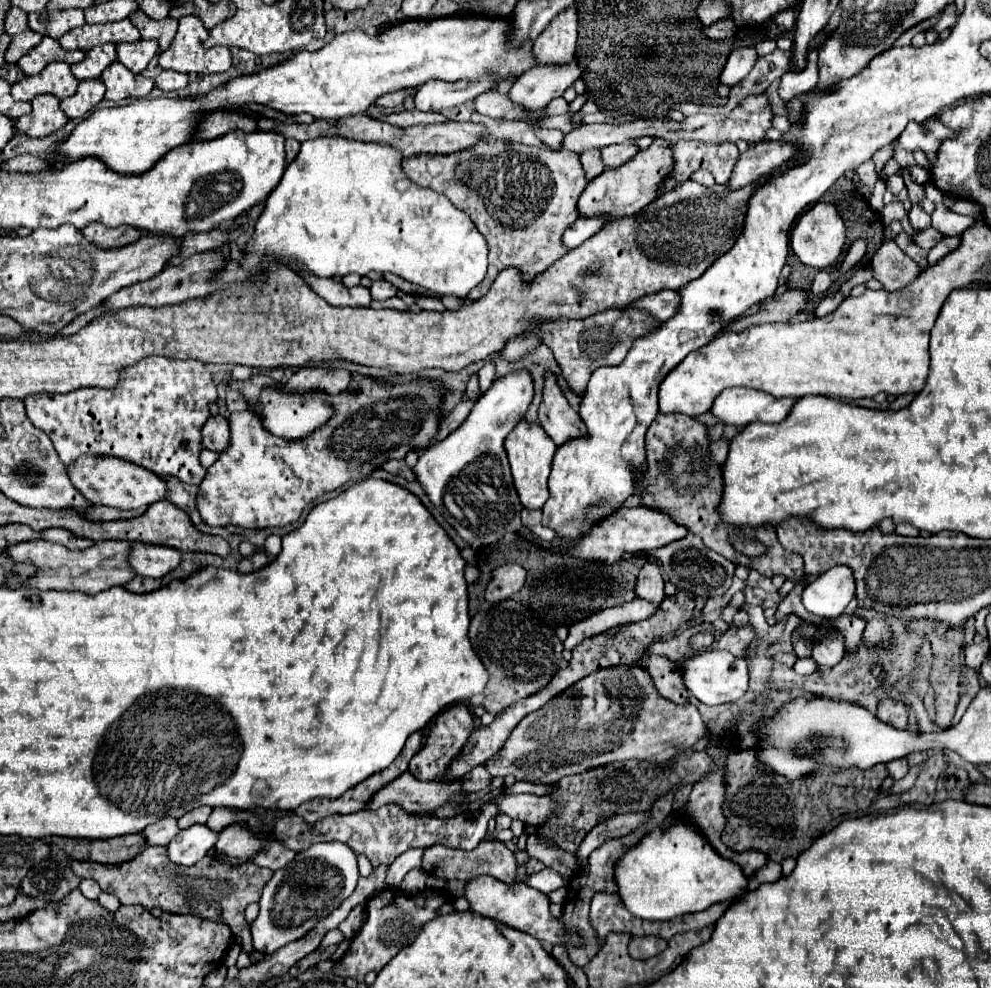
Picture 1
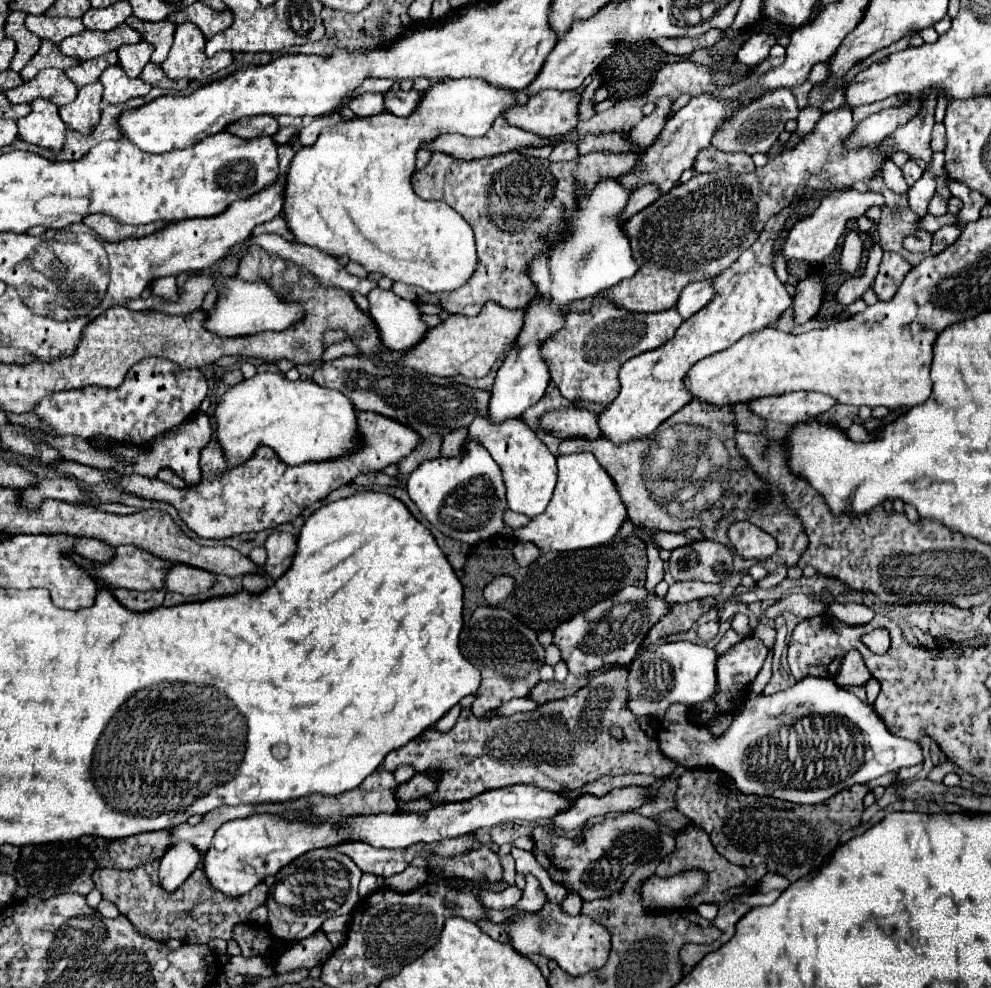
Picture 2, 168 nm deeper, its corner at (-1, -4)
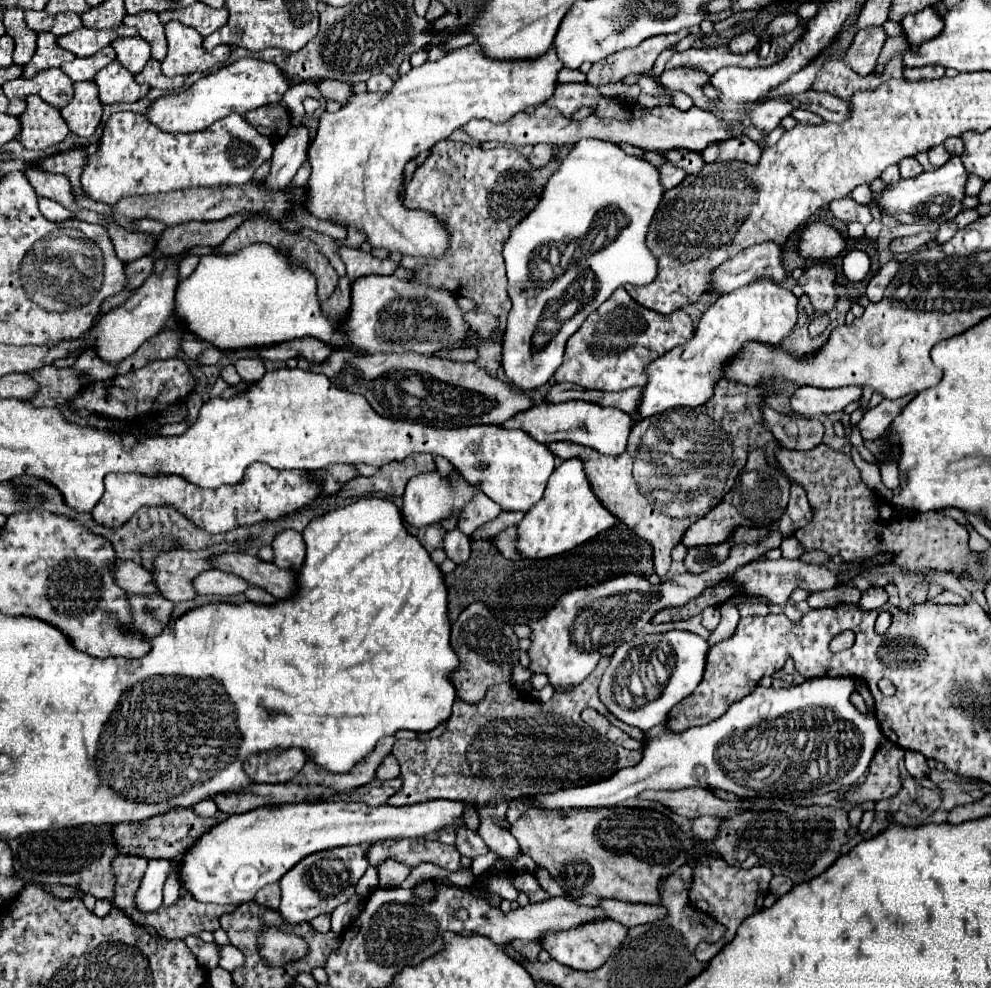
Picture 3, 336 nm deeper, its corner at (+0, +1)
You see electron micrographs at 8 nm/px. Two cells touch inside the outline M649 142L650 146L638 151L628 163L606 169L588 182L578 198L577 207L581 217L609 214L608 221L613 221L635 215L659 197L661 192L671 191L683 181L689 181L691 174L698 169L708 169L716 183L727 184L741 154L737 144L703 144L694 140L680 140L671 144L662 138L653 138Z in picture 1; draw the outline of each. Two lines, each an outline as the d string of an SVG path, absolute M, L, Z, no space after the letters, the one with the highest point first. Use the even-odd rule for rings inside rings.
M662 138L650 139L647 149L638 151L628 163L606 169L601 175L588 182L588 186L578 198L577 207L581 217L595 214L609 214L608 221L635 215L660 196L663 184L674 171L675 160L671 143Z
M694 140L674 142L671 149L674 171L663 184L661 192L671 191L683 181L689 181L691 174L698 169L708 169L716 183L727 184L741 154L737 144L703 144Z

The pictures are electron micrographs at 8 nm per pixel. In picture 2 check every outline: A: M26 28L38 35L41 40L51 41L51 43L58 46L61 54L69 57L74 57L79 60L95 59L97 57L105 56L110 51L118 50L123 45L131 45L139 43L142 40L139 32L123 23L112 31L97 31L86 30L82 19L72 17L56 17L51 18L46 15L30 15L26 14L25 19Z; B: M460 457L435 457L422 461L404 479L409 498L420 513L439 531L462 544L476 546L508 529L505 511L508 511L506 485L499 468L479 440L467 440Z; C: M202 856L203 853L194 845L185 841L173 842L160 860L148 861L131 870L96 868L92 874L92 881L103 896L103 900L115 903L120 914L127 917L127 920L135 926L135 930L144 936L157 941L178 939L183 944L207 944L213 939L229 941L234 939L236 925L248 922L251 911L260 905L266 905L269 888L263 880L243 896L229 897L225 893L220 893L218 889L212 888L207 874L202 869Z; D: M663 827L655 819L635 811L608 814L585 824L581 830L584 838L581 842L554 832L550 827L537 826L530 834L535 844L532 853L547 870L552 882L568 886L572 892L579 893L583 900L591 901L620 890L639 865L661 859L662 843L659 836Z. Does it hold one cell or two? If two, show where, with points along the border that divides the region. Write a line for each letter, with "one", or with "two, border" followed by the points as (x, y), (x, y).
A: two, border (86, 30), (66, 36), (57, 45)
B: one
C: two, border (160, 860), (157, 872), (159, 883), (168, 891), (174, 891), (200, 864)
D: one

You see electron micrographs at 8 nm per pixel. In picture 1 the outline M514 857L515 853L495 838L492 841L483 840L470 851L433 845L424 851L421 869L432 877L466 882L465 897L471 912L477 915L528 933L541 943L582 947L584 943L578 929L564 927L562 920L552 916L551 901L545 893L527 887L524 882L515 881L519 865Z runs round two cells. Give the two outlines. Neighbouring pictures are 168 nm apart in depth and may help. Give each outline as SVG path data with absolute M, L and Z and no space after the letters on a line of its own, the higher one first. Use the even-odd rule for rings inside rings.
M495 838L492 841L483 840L470 851L445 847L445 845L433 845L424 851L421 869L432 877L441 877L444 880L467 882L476 877L489 876L502 883L514 883L519 866L514 857L515 853L508 849L505 843Z
M476 877L476 879L466 882L465 897L469 901L471 912L482 917L488 917L488 919L505 925L505 927L528 933L541 943L554 946L558 944L573 945L574 947L584 945L578 934L578 929L564 927L562 920L552 916L550 911L551 901L548 896L538 889L527 887L524 882L514 880L514 883L502 883L494 877Z

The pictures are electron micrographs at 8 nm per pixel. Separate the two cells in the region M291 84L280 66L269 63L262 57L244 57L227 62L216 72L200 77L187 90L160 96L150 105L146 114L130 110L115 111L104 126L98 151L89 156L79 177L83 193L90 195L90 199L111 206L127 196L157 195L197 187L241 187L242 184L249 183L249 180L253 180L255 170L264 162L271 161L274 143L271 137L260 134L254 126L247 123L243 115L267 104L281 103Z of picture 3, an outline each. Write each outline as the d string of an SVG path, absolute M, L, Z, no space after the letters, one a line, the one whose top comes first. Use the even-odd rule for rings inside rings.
M244 57L227 62L222 68L207 76L202 76L187 90L168 92L150 105L145 116L163 132L171 135L198 132L204 130L229 114L246 115L250 110L281 103L284 93L292 83L288 81L280 66L265 61Z
M115 111L104 126L99 148L89 156L79 177L80 187L90 199L109 204L127 196L157 195L197 187L241 187L264 162L271 161L274 143L262 135L243 115L224 116L198 132L171 135L163 132L145 114Z

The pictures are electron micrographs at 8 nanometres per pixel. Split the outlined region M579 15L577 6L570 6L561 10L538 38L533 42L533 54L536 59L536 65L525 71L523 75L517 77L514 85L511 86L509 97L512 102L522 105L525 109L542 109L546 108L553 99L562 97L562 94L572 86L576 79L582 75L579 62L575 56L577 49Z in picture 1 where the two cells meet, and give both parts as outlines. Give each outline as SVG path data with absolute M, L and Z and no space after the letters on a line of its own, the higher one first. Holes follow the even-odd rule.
M577 6L561 10L533 42L536 65L560 65L575 59L579 15Z
M576 57L570 63L560 65L537 64L517 77L507 97L525 109L546 108L553 99L562 97L581 75Z

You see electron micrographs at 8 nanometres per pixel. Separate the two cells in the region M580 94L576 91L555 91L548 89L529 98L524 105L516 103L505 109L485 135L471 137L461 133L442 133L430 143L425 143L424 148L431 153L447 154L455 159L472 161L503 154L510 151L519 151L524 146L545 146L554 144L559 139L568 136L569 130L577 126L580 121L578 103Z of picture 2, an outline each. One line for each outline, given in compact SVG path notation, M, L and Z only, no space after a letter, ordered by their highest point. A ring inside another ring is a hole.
M548 89L538 95L529 98L524 105L516 103L505 109L500 117L507 120L509 125L515 126L523 131L544 138L564 138L568 136L569 130L577 126L580 121L578 114L578 103L580 94L576 91L555 91Z
M497 117L494 125L491 126L489 132L485 135L471 137L461 135L461 133L442 133L436 139L432 139L430 143L425 143L424 148L428 149L431 153L439 152L447 154L455 159L472 161L474 159L482 159L482 157L491 157L497 154L503 154L510 151L519 151L524 146L545 146L558 142L558 138L544 138L523 131L515 126L509 125L507 120Z

